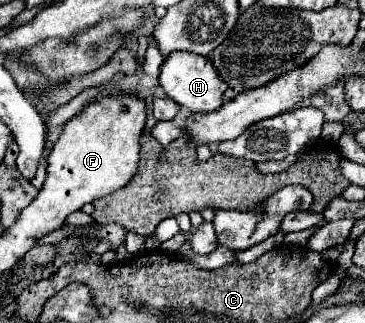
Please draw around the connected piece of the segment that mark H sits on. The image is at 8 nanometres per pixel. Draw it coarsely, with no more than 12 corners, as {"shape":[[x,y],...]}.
{"shape":[[172,52],[160,86],[192,112],[224,104],[208,56]]}

